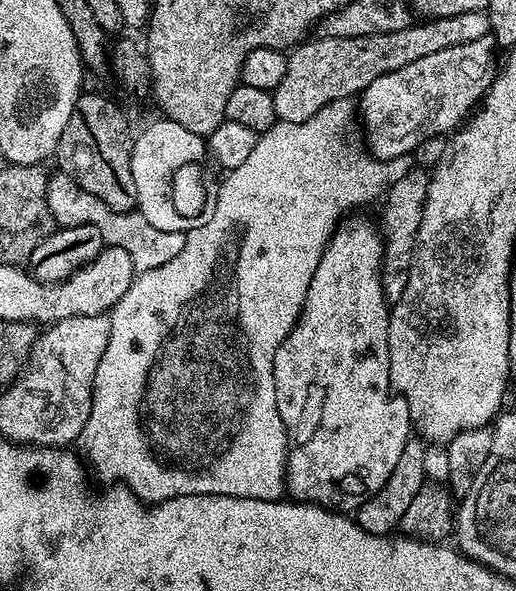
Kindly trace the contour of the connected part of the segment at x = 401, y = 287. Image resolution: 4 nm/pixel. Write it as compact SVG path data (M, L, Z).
M416 169L397 180L387 189L383 206L383 222L381 218L381 233L383 236L383 291L388 303L394 304L401 300L401 292L405 292L409 280L411 257L415 251L417 232L423 215L423 205L427 195L428 171Z

